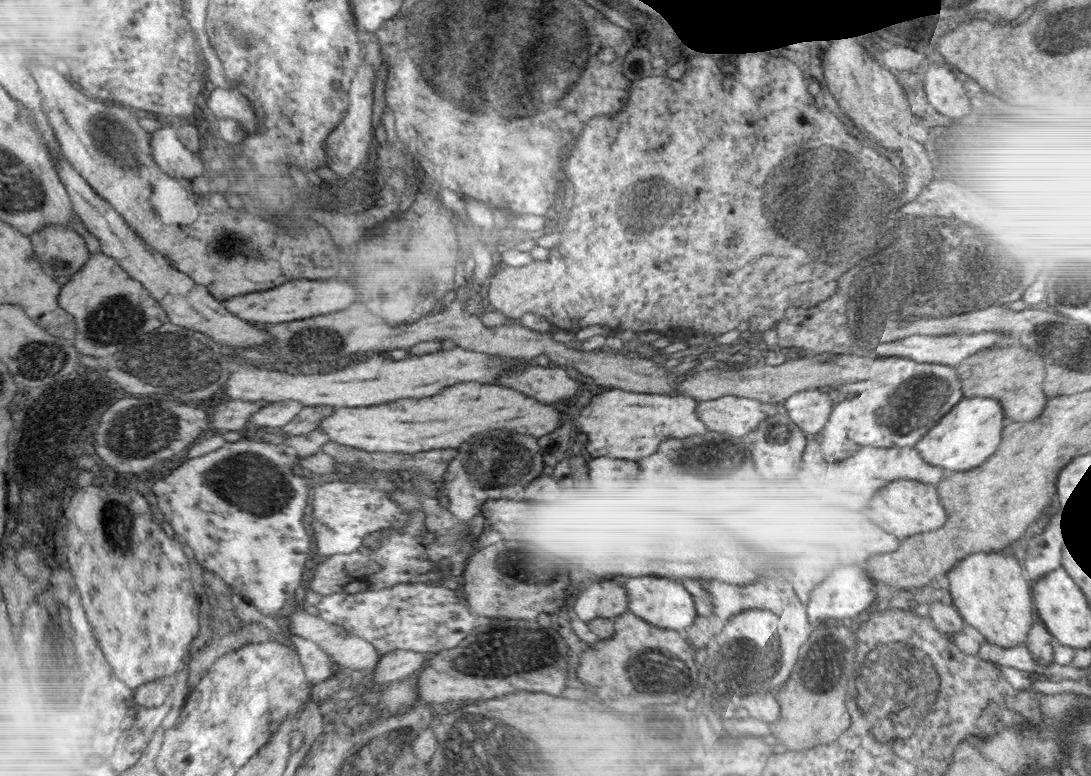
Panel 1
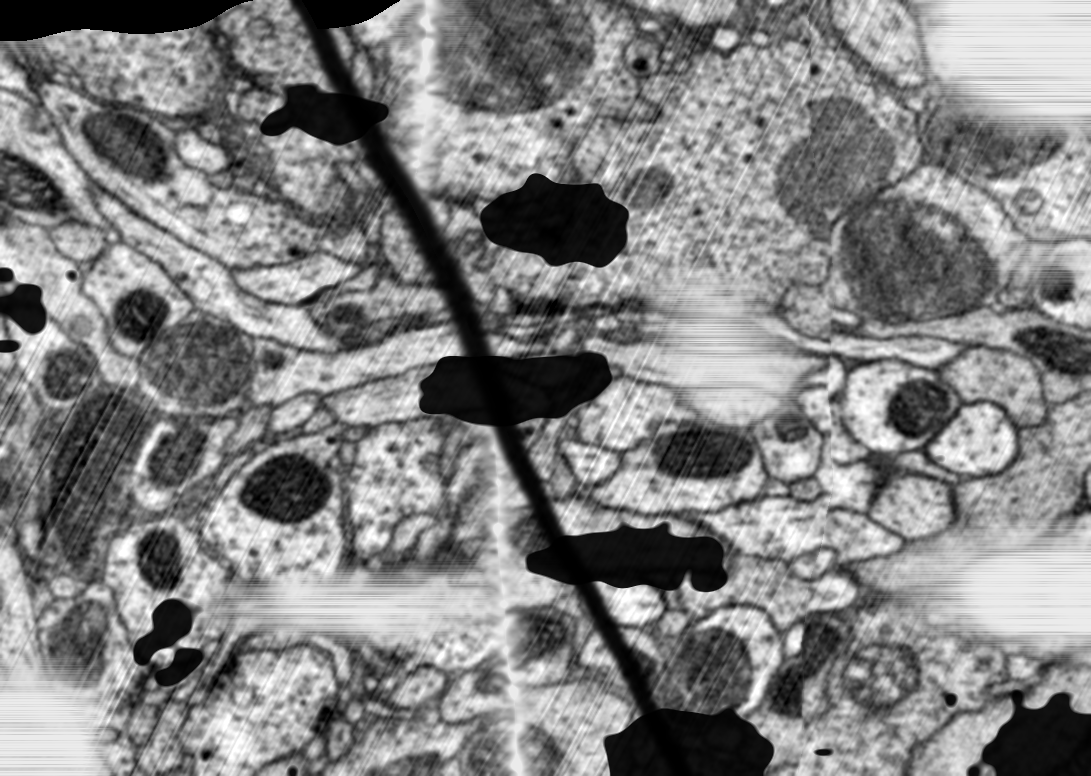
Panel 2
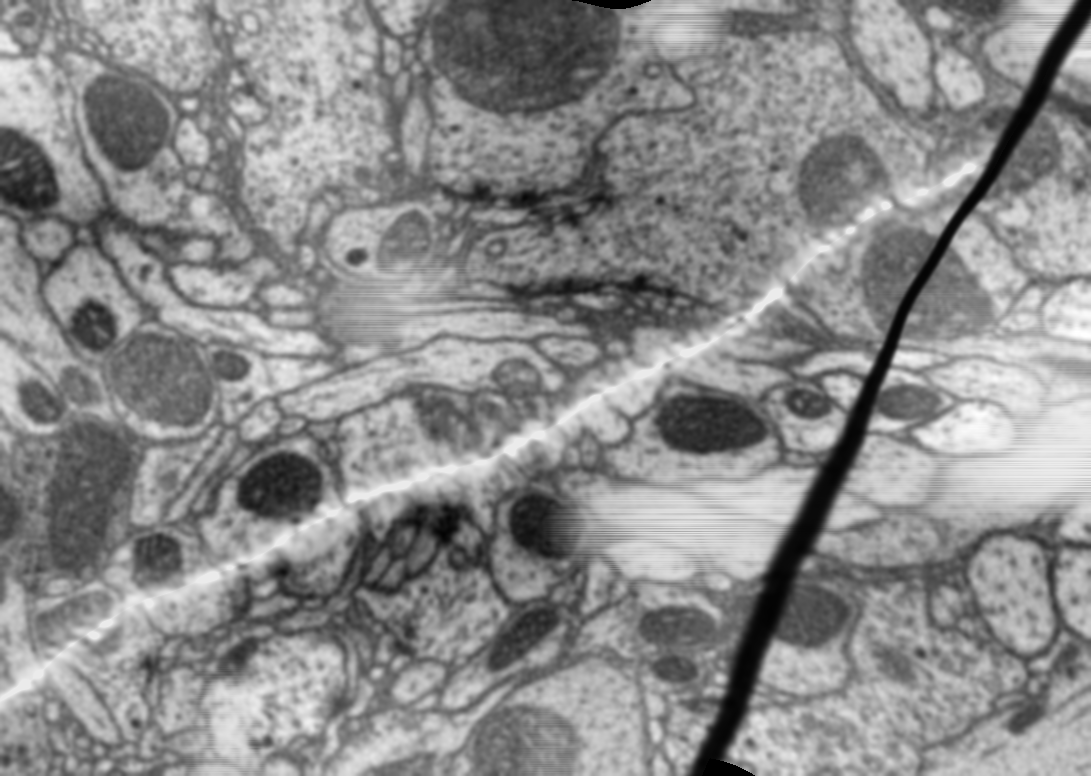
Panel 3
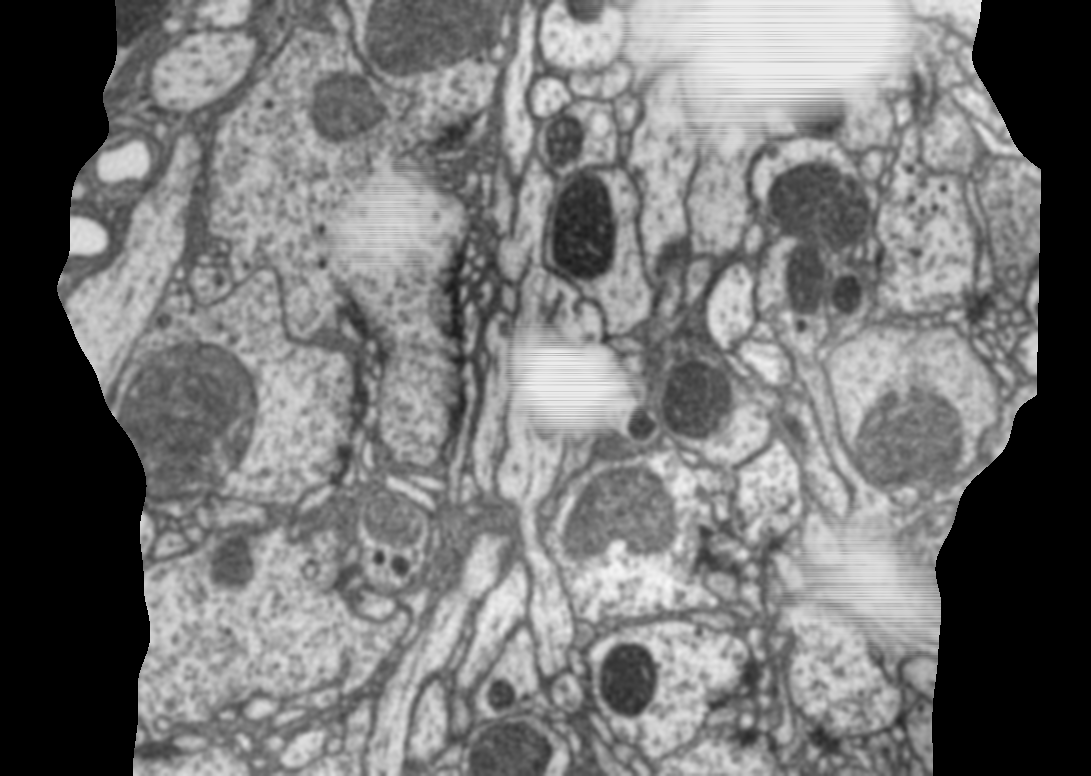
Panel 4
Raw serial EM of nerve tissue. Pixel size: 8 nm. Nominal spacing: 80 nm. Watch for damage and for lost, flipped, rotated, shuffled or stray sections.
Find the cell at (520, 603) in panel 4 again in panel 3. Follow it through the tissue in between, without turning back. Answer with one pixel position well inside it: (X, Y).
(243, 326)

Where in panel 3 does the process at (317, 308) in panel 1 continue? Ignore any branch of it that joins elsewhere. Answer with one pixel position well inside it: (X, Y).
(205, 286)

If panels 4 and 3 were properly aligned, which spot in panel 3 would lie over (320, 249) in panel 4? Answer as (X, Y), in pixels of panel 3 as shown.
(702, 148)

